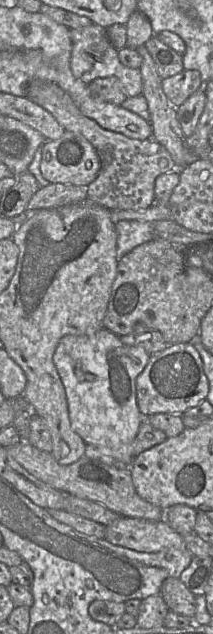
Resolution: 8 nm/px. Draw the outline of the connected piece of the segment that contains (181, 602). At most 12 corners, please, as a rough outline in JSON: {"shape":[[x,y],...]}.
{"shape":[[166,578],[159,594],[170,611],[193,618],[196,595],[179,578]]}

